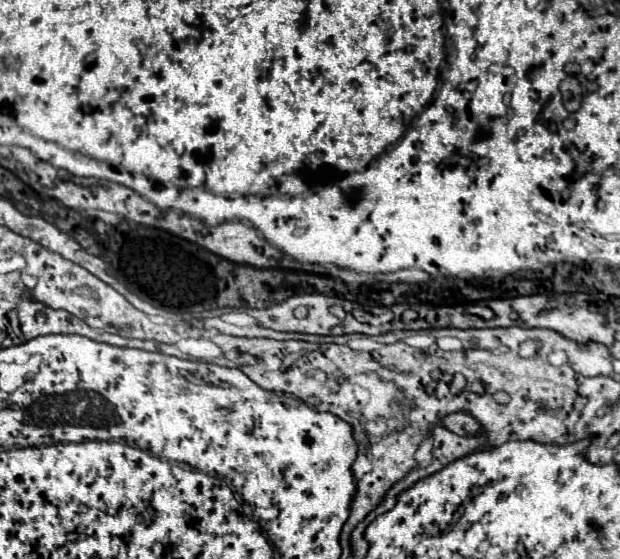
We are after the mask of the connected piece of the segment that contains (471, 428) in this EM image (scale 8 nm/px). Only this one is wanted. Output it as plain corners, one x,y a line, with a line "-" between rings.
455,412
455,414
447,414
441,418
439,422
441,426
445,426
447,430
461,434
461,436
469,436
469,434
481,434
481,426
477,424
477,420
473,420
469,414
465,412

